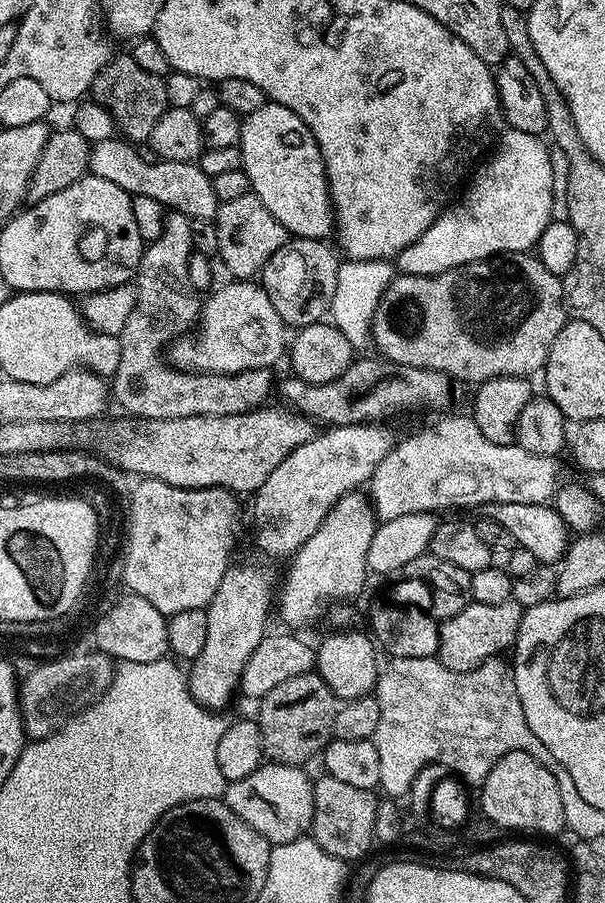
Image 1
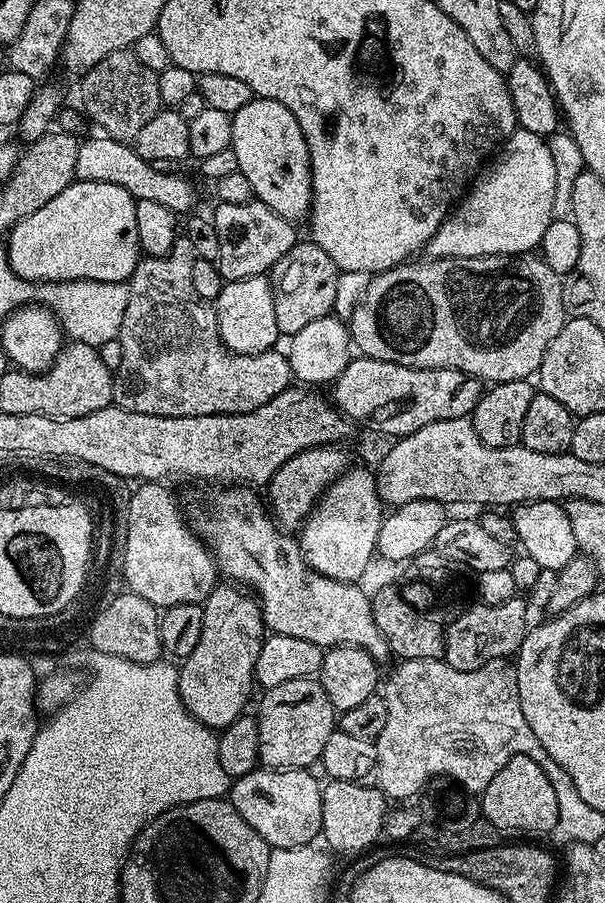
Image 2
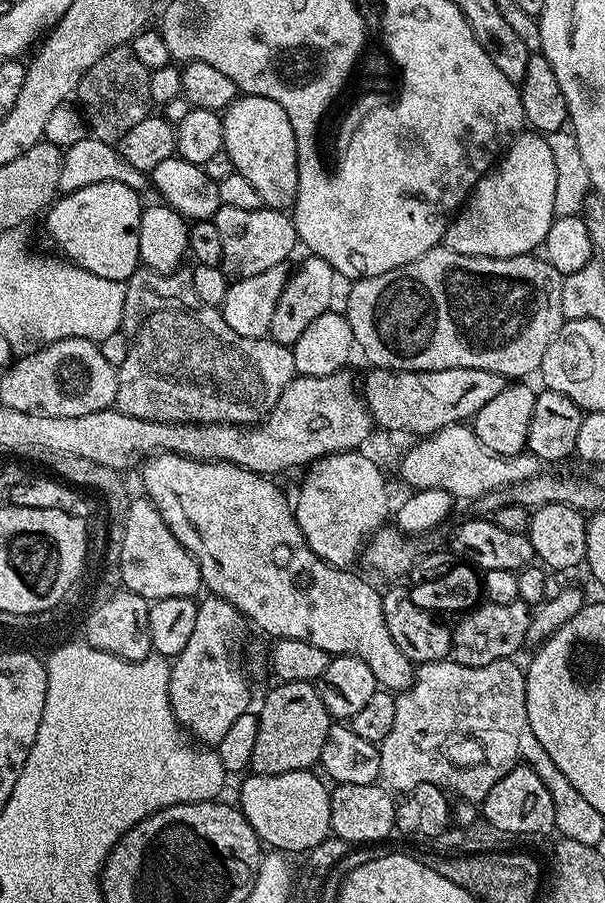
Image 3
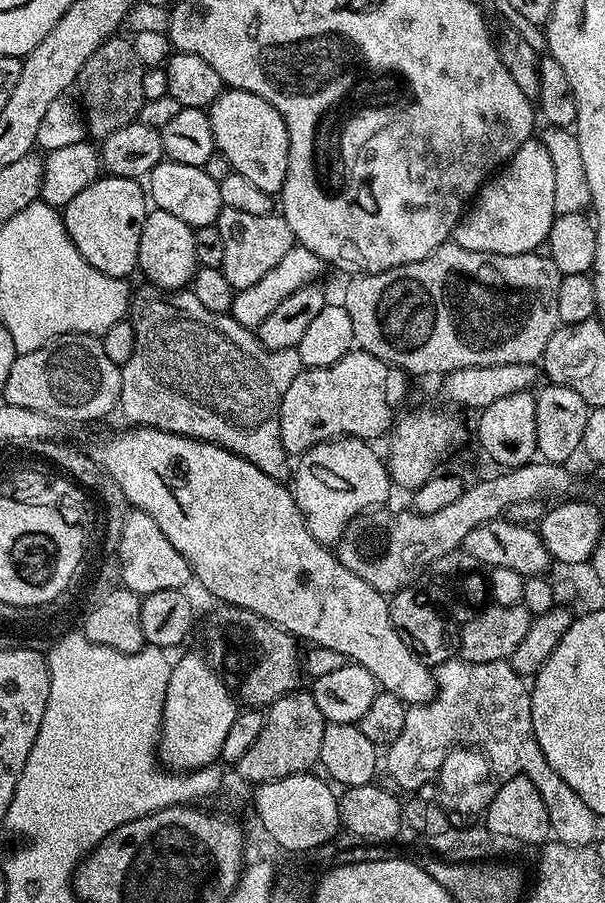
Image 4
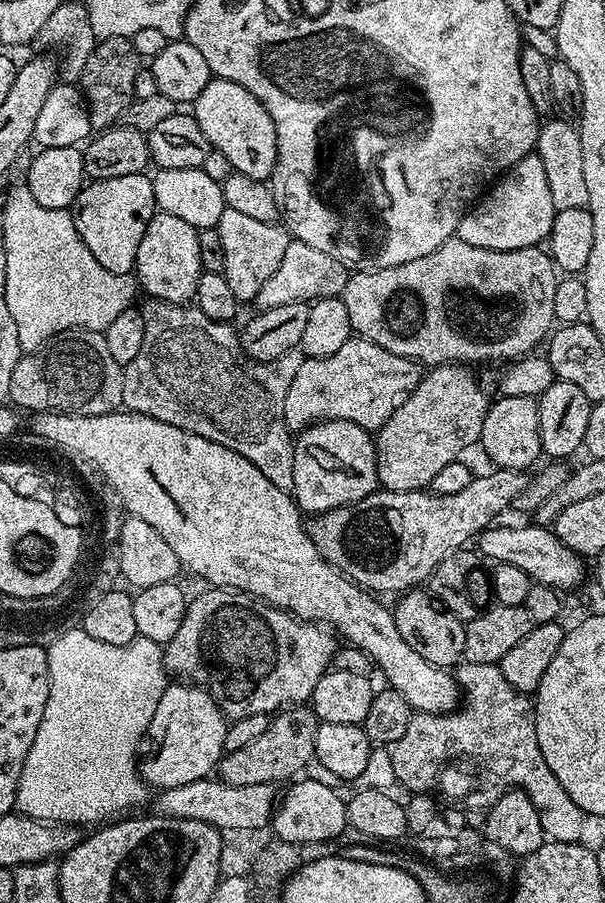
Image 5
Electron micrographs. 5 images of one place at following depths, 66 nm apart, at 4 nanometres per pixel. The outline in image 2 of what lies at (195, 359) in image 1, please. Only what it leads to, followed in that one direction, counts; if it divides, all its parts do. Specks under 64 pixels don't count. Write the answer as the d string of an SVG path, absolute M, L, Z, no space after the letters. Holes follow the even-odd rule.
M267 275L230 280L225 283L220 297L214 301L214 307L220 342L228 347L229 352L258 354L273 351L277 347L278 333L274 318L272 285L273 281Z

